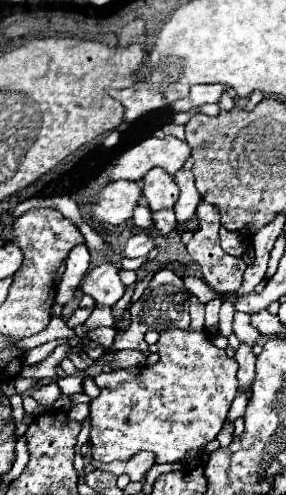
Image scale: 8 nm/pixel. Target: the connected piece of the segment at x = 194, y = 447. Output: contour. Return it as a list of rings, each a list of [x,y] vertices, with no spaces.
[[[189,296],[189,330],[165,330],[157,342],[159,362],[153,366],[139,366],[129,370],[113,370],[107,374],[95,376],[99,386],[99,396],[91,400],[91,456],[99,462],[129,460],[139,450],[149,450],[155,454],[155,462],[187,462],[187,468],[195,468],[203,462],[203,452],[209,442],[215,440],[223,428],[225,416],[237,392],[237,362],[219,350],[211,342],[211,334],[205,330],[203,316],[205,304],[195,296]]]

